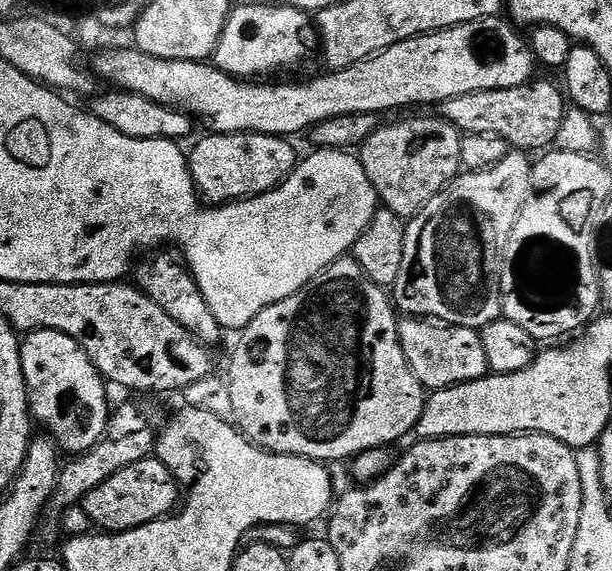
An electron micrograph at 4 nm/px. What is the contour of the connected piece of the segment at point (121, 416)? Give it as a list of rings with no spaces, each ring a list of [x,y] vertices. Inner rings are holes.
[[[123,403],[114,408],[111,421],[103,440],[93,449],[76,455],[70,461],[64,462],[59,472],[59,480],[55,492],[51,494],[50,506],[52,508],[66,509],[76,506],[101,481],[109,481],[113,473],[121,473],[125,465],[133,465],[133,461],[148,458],[157,447],[157,423],[151,420],[151,415],[139,403]]]

